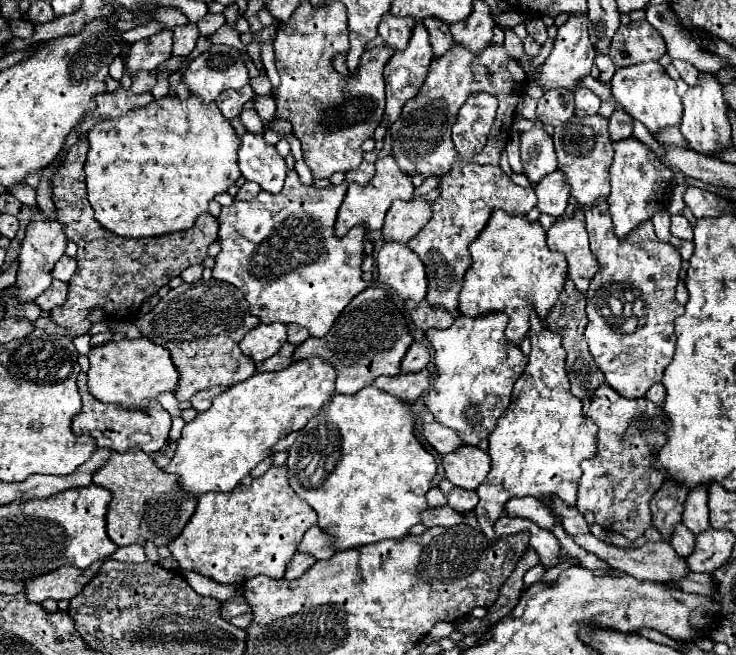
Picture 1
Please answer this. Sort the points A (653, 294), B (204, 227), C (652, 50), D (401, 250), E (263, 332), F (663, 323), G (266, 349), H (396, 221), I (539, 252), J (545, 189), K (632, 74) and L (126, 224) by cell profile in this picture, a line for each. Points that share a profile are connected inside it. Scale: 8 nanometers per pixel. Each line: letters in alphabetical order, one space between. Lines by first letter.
A F
B
C
D
E G
H
I
J
K
L

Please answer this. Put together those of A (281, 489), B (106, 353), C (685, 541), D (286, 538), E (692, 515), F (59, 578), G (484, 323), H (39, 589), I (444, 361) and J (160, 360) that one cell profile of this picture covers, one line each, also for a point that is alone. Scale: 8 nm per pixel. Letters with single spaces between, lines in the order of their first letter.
A D
B J
C
E
F H
G I

